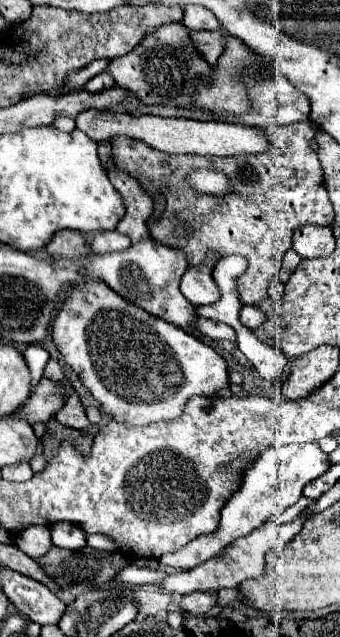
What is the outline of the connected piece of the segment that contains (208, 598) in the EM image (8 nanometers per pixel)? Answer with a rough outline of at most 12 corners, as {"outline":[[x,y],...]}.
{"outline":[[187,595],[179,603],[181,611],[205,615],[215,607],[215,597]]}

